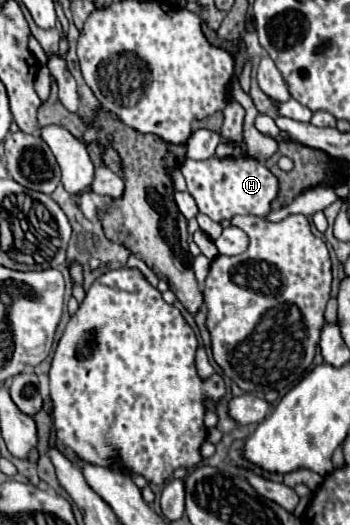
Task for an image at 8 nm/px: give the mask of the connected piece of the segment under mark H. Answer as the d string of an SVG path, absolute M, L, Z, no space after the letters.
M211 156L207 160L185 160L181 172L187 180L187 192L193 196L199 212L207 214L211 220L231 220L237 214L255 214L267 218L273 210L271 202L279 194L279 180L271 170L251 156L243 158L219 158Z

